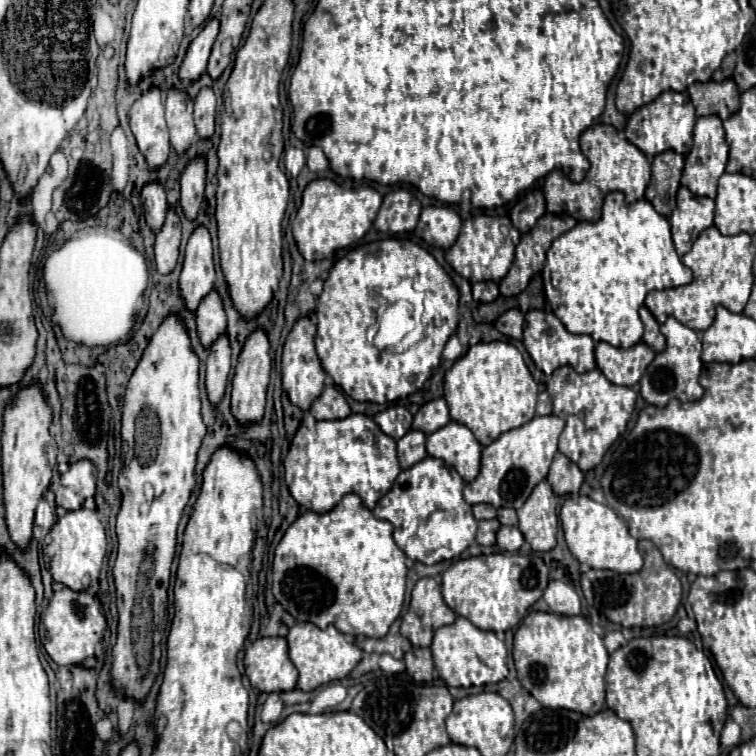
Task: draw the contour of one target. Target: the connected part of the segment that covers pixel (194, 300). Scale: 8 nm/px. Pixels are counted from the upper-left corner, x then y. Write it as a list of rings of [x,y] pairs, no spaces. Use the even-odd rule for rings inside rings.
[[[196,227],[188,245],[184,267],[180,275],[180,295],[188,311],[196,311],[198,303],[212,291],[214,283],[214,261],[212,261],[212,241],[206,227]]]

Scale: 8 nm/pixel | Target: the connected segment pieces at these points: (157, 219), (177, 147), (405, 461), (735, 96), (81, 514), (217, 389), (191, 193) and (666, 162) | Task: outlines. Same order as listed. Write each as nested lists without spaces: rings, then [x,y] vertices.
[[[148,183],[142,189],[142,203],[144,203],[144,215],[146,215],[146,223],[148,227],[158,233],[162,229],[162,223],[166,219],[166,211],[168,211],[168,203],[166,203],[166,193],[164,187],[160,183]]]
[[[176,89],[166,93],[166,123],[170,131],[170,145],[176,153],[184,153],[194,141],[198,141],[192,119],[192,101]]]
[[[408,431],[398,441],[398,461],[400,467],[412,467],[414,463],[420,463],[426,457],[426,435],[422,431]]]
[[[726,79],[722,83],[692,83],[688,87],[688,95],[696,107],[696,117],[718,115],[720,119],[728,119],[738,111],[740,93],[732,79]]]
[[[82,507],[62,515],[50,529],[42,555],[48,561],[48,571],[54,581],[74,591],[98,591],[98,575],[106,555],[106,533],[96,513]]]
[[[220,337],[208,353],[206,363],[206,393],[212,407],[220,405],[230,373],[230,343],[226,337]]]
[[[194,159],[186,167],[180,183],[182,183],[182,195],[180,195],[180,205],[188,221],[196,221],[200,203],[204,197],[204,181],[206,181],[206,163],[204,159]]]
[[[664,151],[652,161],[652,179],[646,187],[646,199],[664,217],[668,217],[676,207],[676,191],[680,187],[682,167],[684,157],[674,151]]]

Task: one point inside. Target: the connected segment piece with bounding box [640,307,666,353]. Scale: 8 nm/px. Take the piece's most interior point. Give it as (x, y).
(652, 337)

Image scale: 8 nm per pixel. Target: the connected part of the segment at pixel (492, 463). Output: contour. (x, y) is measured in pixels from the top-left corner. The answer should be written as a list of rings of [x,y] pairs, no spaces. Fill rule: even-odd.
[[[556,415],[534,417],[530,423],[512,429],[500,435],[494,443],[484,447],[482,451],[482,469],[480,475],[464,487],[464,499],[470,505],[488,503],[498,507],[520,509],[524,501],[530,497],[532,489],[546,479],[550,463],[558,451],[558,437],[564,431],[566,421]]]

